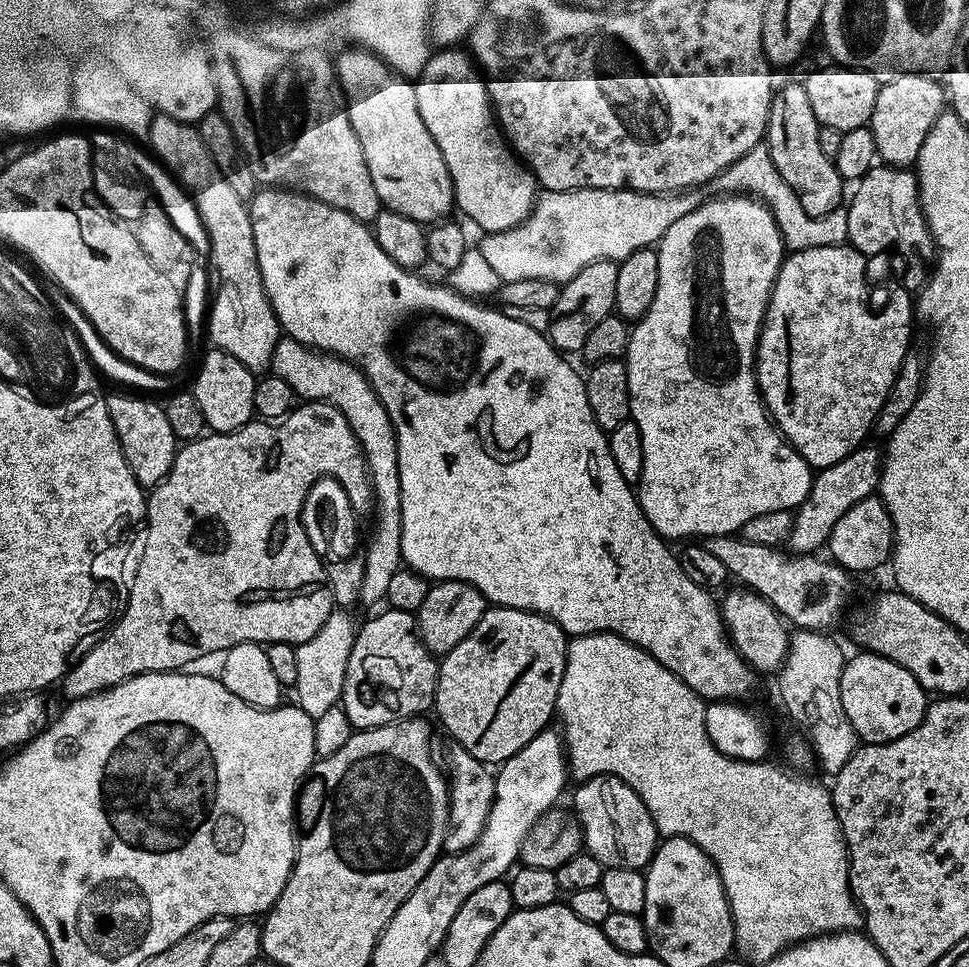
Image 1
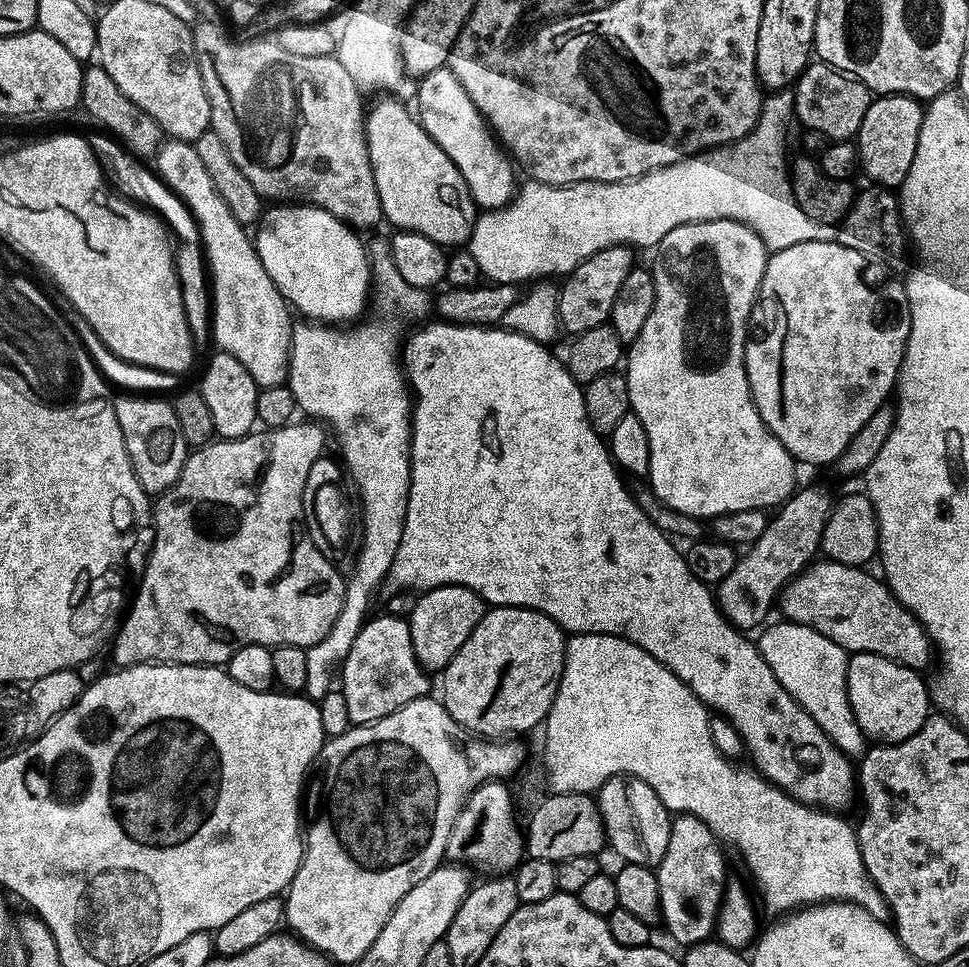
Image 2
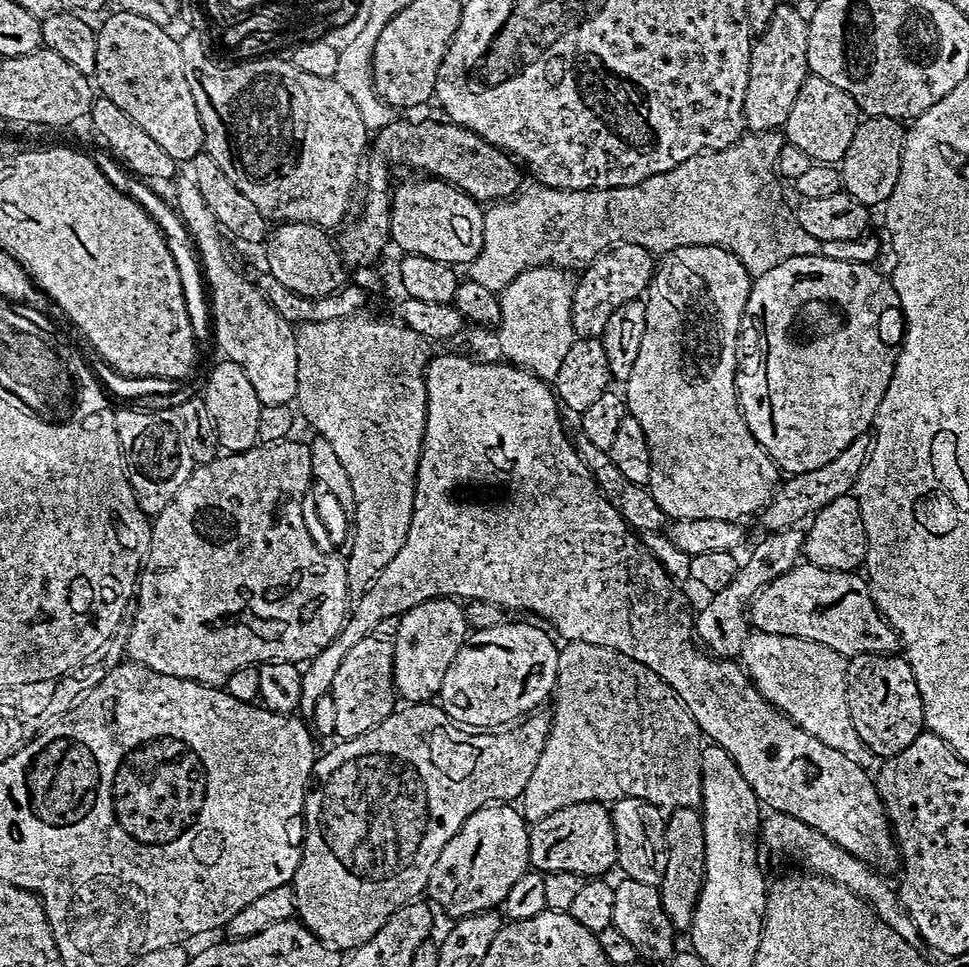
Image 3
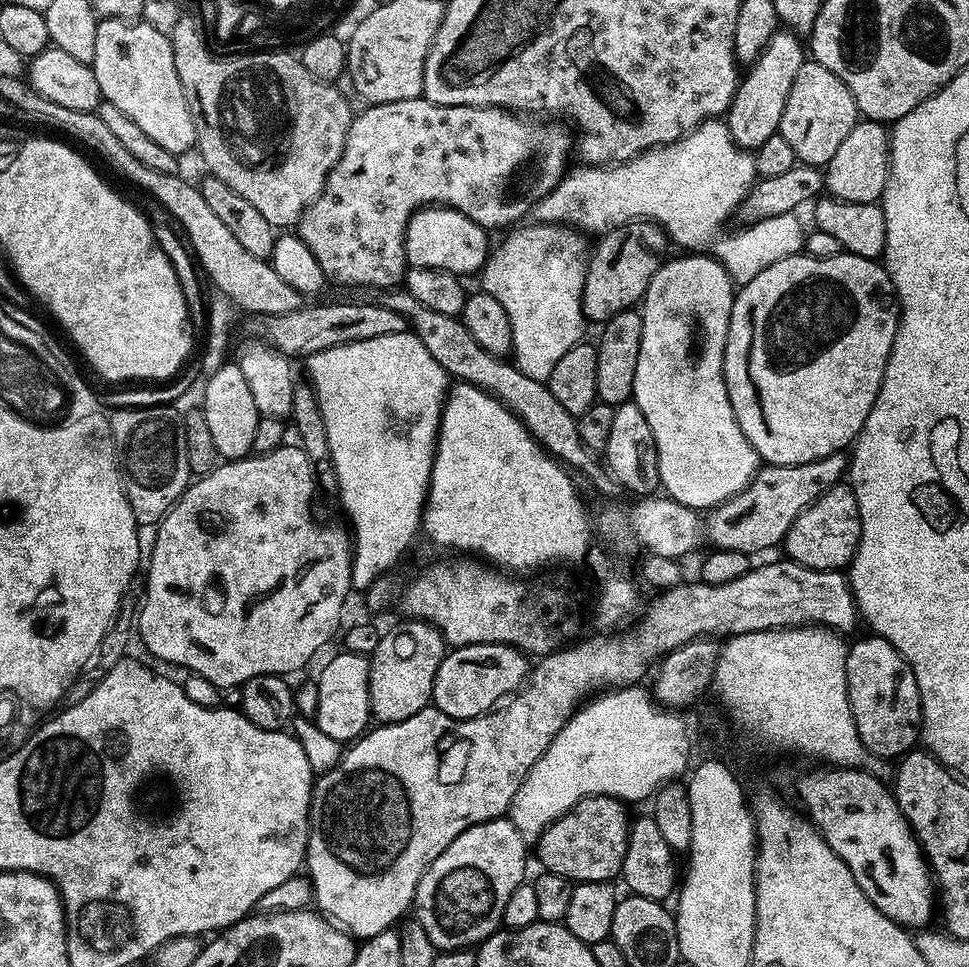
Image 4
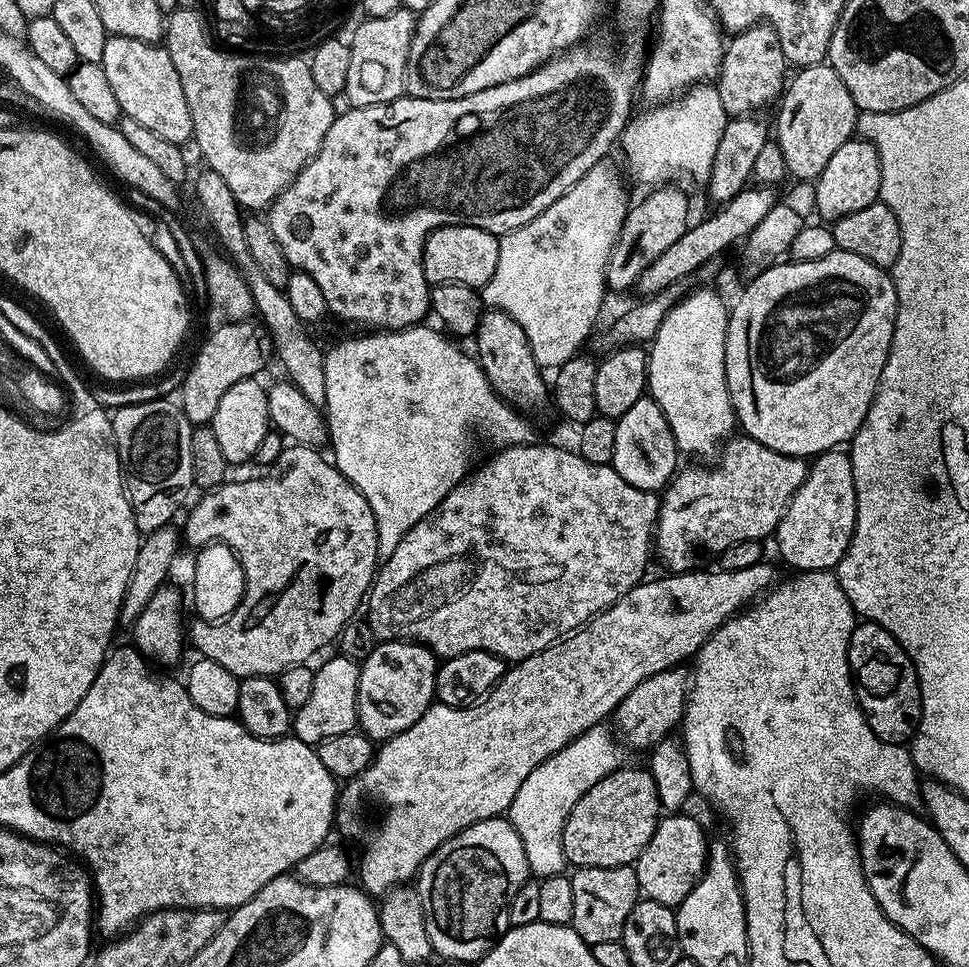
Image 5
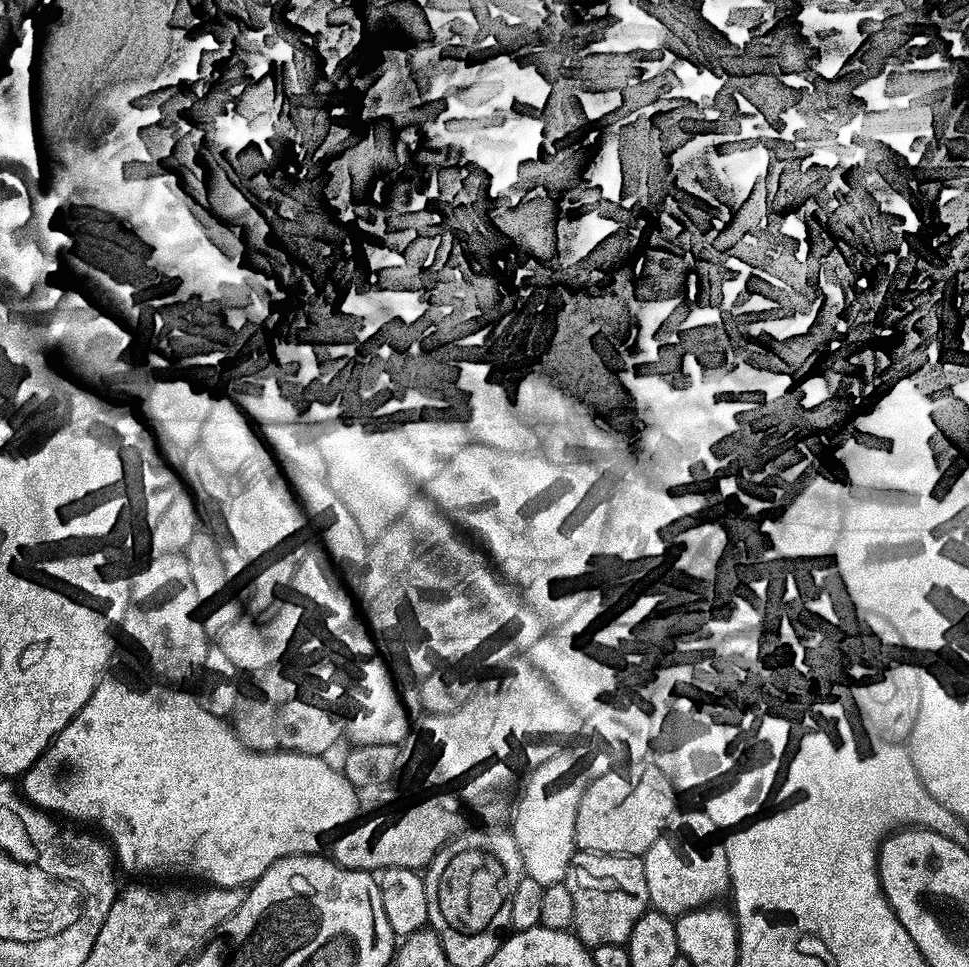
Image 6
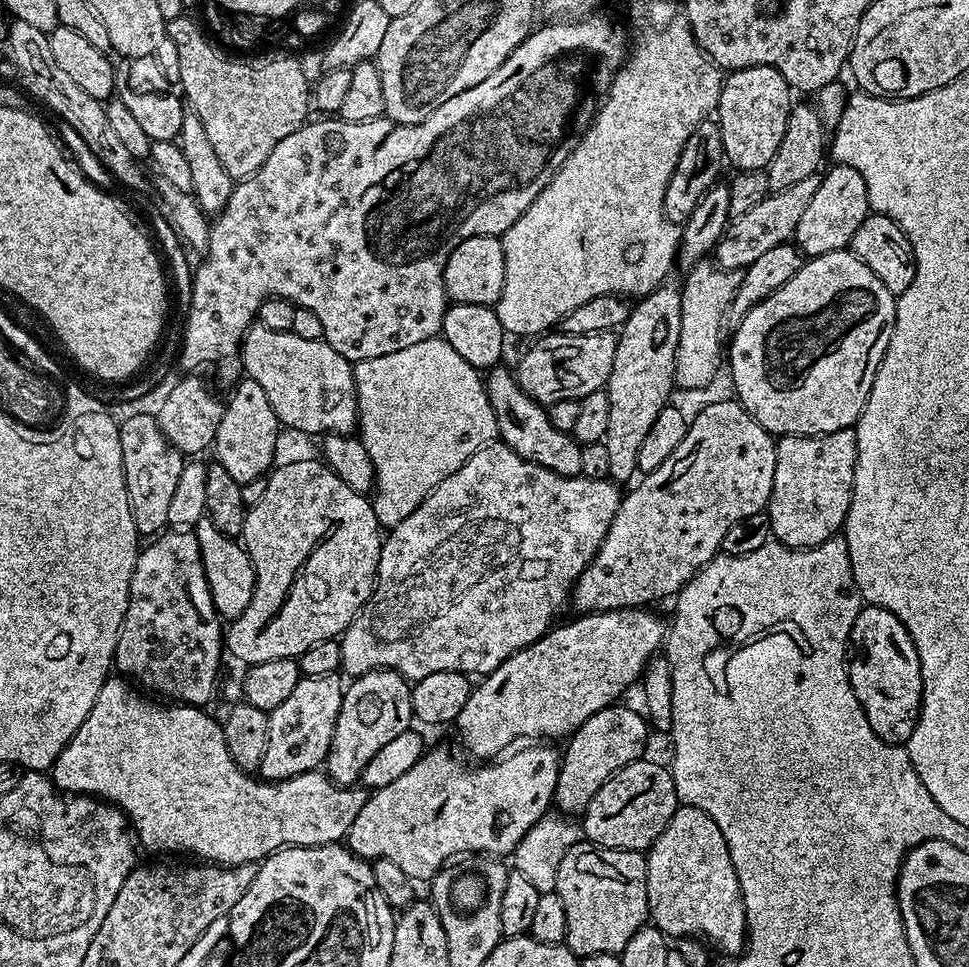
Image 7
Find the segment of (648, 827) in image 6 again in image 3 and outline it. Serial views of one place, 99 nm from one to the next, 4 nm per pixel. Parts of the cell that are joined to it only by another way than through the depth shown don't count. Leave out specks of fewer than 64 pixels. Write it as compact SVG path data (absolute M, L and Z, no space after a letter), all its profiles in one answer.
M603 803L568 805L533 823L526 839L533 869L540 874L562 874L577 882L605 882L616 867L616 824Z

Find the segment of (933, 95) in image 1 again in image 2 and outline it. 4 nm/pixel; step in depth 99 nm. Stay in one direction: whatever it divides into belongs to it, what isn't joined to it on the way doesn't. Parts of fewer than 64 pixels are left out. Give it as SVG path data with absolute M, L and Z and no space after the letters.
M904 93L873 99L856 135L861 169L876 179L873 181L884 186L900 186L904 183L915 156L923 116L923 103Z

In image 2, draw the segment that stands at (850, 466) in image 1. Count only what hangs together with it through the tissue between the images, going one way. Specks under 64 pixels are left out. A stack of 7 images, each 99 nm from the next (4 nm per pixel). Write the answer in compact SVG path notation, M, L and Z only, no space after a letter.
M802 488L793 491L779 505L775 513L777 516L773 515L769 519L765 532L750 545L744 556L737 559L735 567L717 587L717 605L737 631L754 629L760 622L760 608L764 612L774 608L789 581L799 576L817 559L822 530L826 530L834 500L820 488Z

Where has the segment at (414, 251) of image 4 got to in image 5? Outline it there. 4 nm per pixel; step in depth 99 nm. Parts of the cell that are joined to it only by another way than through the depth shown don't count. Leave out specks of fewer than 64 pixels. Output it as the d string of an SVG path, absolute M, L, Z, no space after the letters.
M447 224L435 228L424 244L424 277L429 285L461 284L471 288L483 289L494 270L498 270L498 250L500 241L492 232L469 224Z

